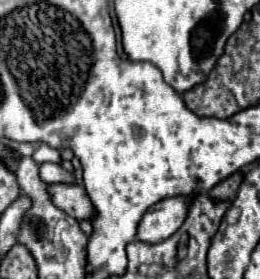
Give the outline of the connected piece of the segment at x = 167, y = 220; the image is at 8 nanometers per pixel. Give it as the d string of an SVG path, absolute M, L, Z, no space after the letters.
M176 196L160 200L156 206L148 208L138 224L136 240L146 244L158 244L170 238L186 218L186 206L190 196Z

